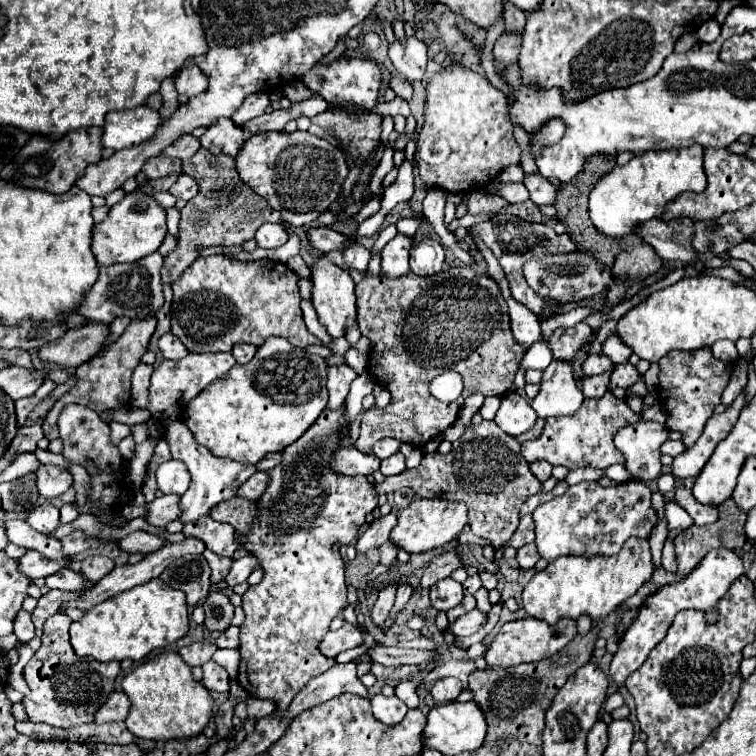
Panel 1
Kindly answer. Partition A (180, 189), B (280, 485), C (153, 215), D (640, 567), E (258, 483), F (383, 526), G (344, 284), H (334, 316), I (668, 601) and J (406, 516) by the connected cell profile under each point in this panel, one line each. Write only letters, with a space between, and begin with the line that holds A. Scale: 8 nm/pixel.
A
B
C
D
E
F
G H
I
J

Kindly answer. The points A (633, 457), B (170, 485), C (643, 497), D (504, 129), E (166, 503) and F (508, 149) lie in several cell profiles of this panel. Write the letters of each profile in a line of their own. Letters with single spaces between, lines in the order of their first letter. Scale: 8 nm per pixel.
A
B
C
D F
E

